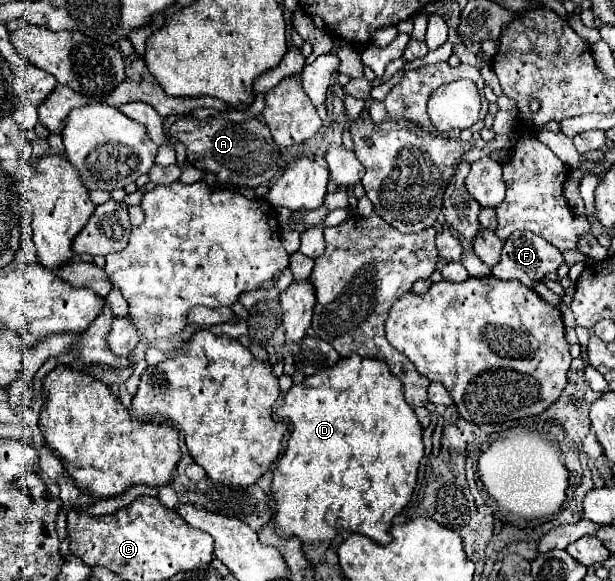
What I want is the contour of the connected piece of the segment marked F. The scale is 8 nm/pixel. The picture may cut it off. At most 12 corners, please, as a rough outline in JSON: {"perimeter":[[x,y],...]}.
{"perimeter":[[514,232],[492,276],[534,288],[564,256],[532,232]]}

